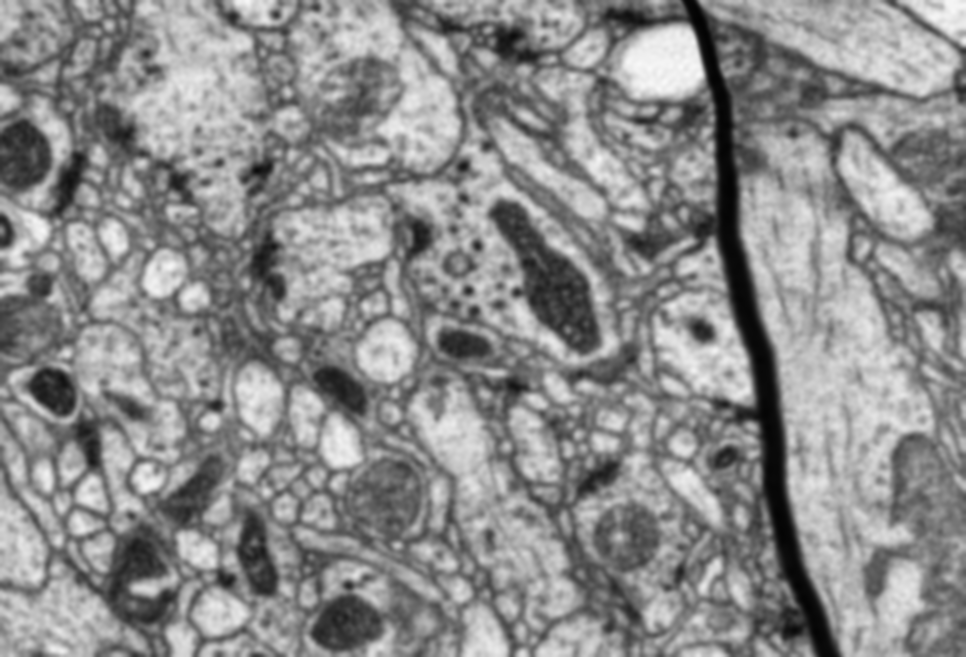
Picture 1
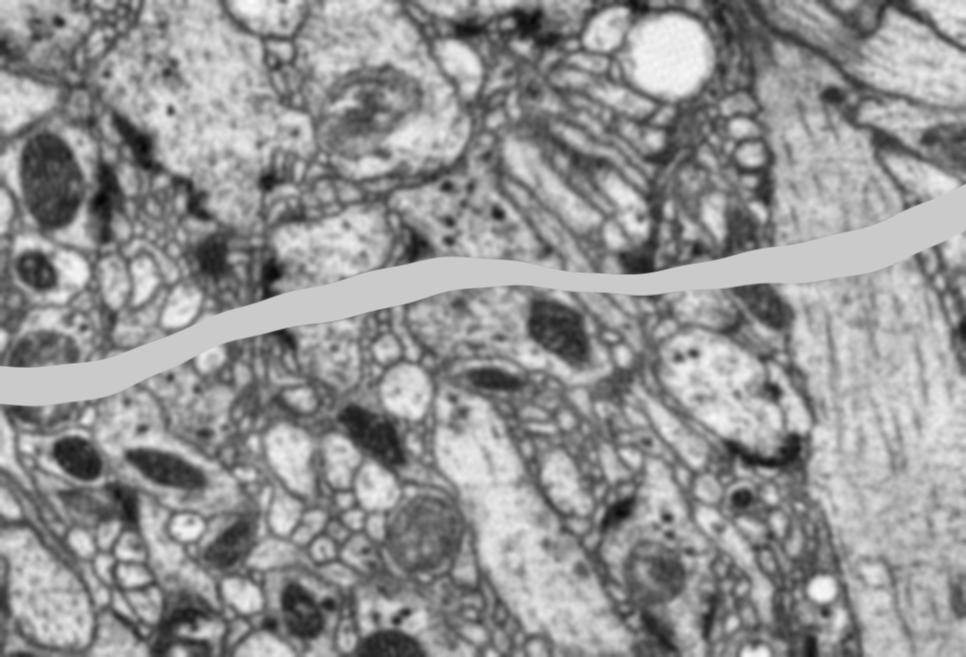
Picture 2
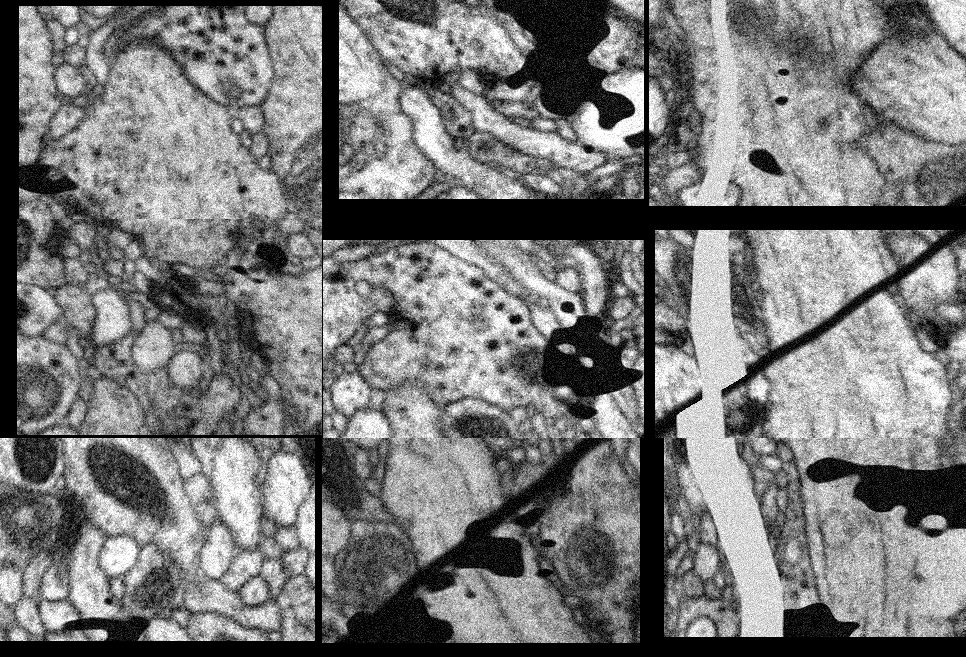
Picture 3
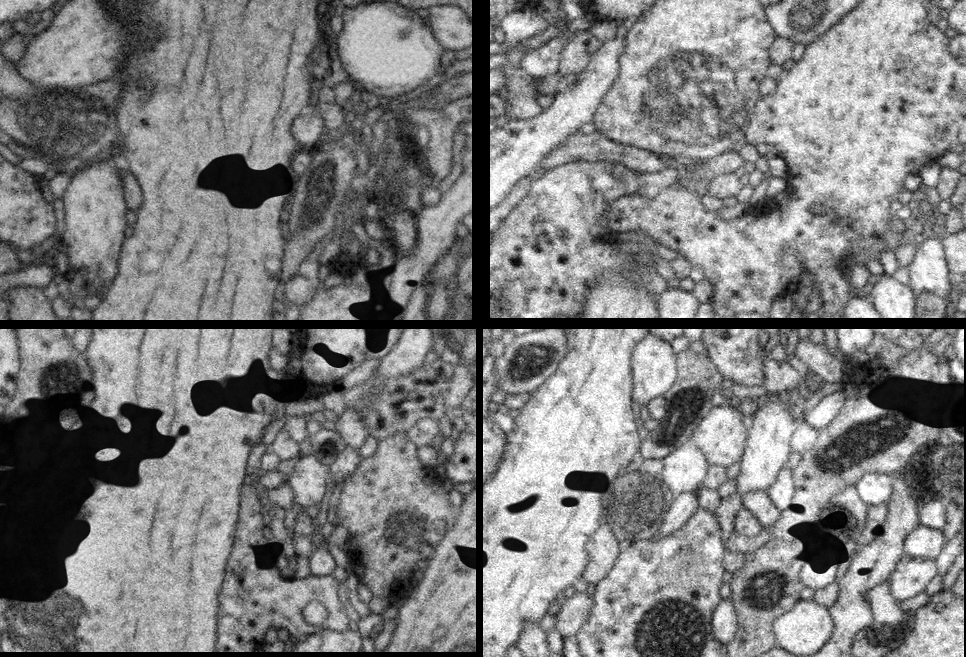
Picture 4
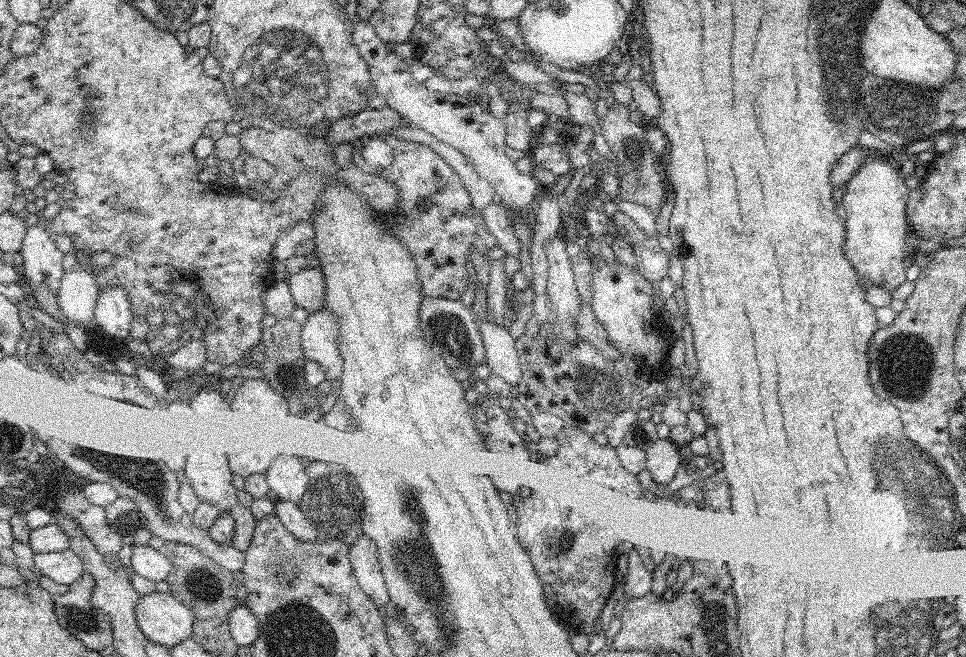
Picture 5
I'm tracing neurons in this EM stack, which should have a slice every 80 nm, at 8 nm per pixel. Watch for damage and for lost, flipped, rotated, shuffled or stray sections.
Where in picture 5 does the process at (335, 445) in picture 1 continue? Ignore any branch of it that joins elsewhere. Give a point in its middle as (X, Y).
(288, 477)

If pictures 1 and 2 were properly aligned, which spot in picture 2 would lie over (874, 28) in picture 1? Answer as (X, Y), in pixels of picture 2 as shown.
(886, 37)

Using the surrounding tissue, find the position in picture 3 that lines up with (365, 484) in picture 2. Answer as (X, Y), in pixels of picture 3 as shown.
(308, 513)

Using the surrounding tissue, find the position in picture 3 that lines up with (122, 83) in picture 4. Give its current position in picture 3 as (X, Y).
(910, 144)

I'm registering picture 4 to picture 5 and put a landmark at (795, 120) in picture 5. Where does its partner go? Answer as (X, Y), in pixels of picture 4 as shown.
(169, 135)

